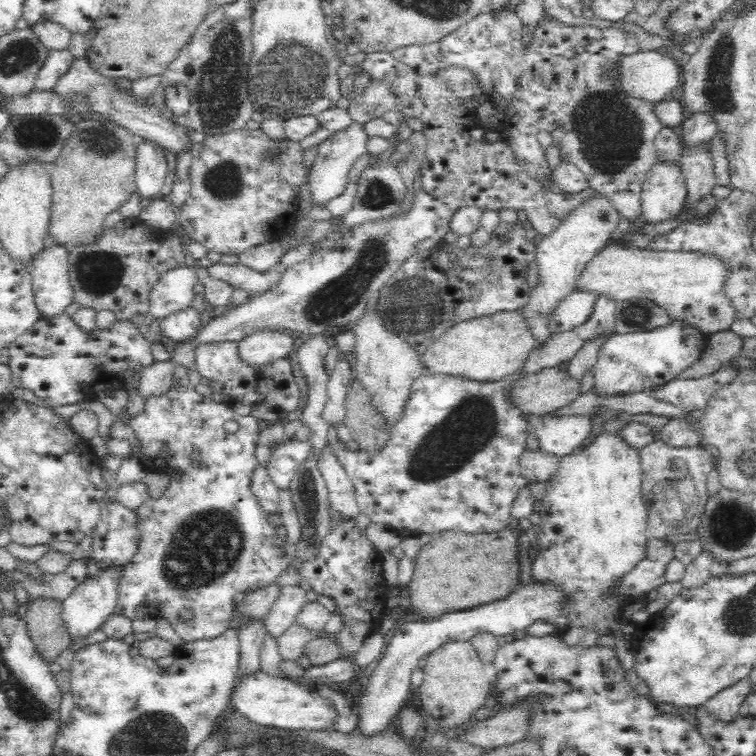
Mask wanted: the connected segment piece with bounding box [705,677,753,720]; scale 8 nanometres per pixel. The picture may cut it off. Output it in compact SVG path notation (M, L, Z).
M744 678L732 687L724 688L721 692L709 698L705 702L705 707L713 712L713 715L719 716L720 720L732 720L736 714L739 714L741 702L750 695L753 685L750 680Z

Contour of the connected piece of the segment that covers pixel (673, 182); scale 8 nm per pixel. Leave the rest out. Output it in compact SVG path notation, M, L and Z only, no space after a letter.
M656 161L642 183L640 219L650 224L674 220L680 216L686 196L680 167Z

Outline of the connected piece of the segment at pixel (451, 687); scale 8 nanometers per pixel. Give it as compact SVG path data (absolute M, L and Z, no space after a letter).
M450 640L442 644L424 658L421 666L424 671L423 684L418 690L421 705L445 730L454 732L456 727L464 726L474 718L475 711L487 702L492 686L484 673L483 662L470 641Z

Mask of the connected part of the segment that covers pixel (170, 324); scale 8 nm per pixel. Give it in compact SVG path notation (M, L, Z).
M191 305L159 319L161 335L173 341L184 340L192 336L201 327L200 315Z

